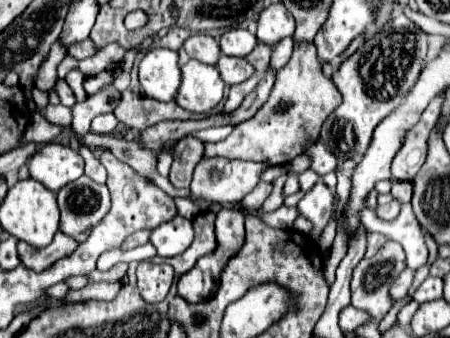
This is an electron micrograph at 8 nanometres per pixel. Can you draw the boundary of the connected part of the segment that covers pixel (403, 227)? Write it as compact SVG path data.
M402 204L400 214L394 222L378 220L378 216L374 216L374 210L366 208L366 210L362 210L362 224L366 230L380 232L380 234L388 236L390 240L400 242L404 246L410 268L418 270L420 266L426 264L428 248L424 242L424 230L420 228L410 204Z

